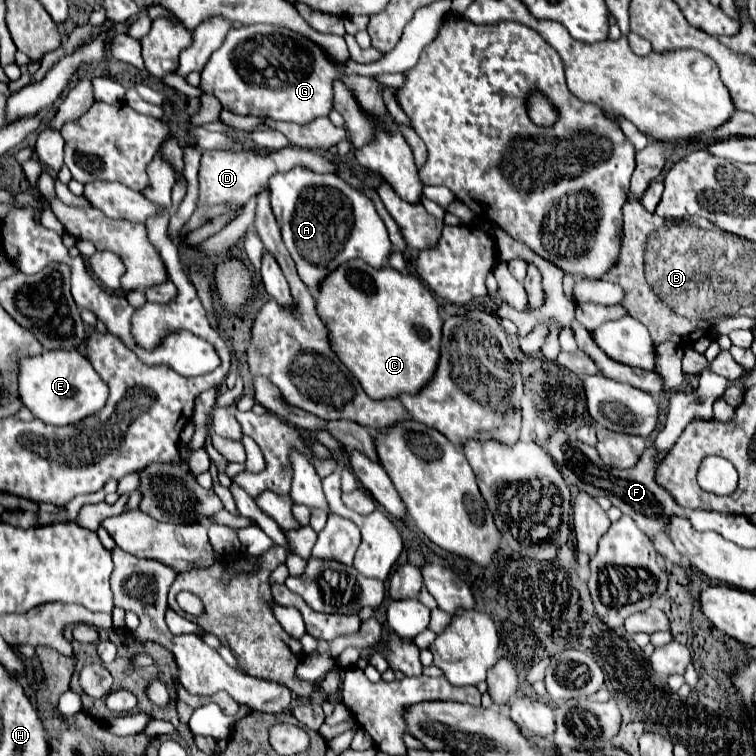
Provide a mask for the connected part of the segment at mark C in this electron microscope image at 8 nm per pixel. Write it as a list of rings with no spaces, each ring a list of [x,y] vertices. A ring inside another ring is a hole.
[[[351,260],[345,266],[339,266],[333,274],[329,274],[325,282],[321,282],[321,290],[317,290],[315,302],[317,302],[319,318],[329,328],[329,344],[333,352],[361,382],[369,398],[381,400],[381,398],[397,396],[401,392],[415,394],[433,376],[439,360],[443,320],[439,316],[437,300],[421,284],[419,278],[399,274],[389,266],[373,268],[363,260]]]

